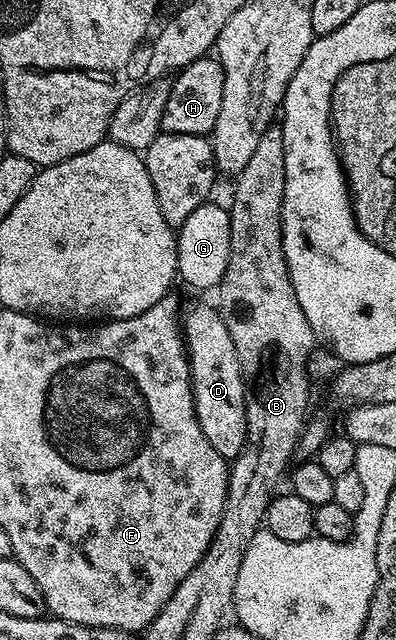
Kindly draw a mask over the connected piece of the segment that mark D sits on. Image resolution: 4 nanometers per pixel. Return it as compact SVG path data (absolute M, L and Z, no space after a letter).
M198 304L187 312L185 309L180 327L186 342L186 356L190 359L190 381L200 430L204 430L208 446L232 462L246 445L246 380L242 377L240 358L236 358L236 346L232 346L228 326L224 326L217 307Z

